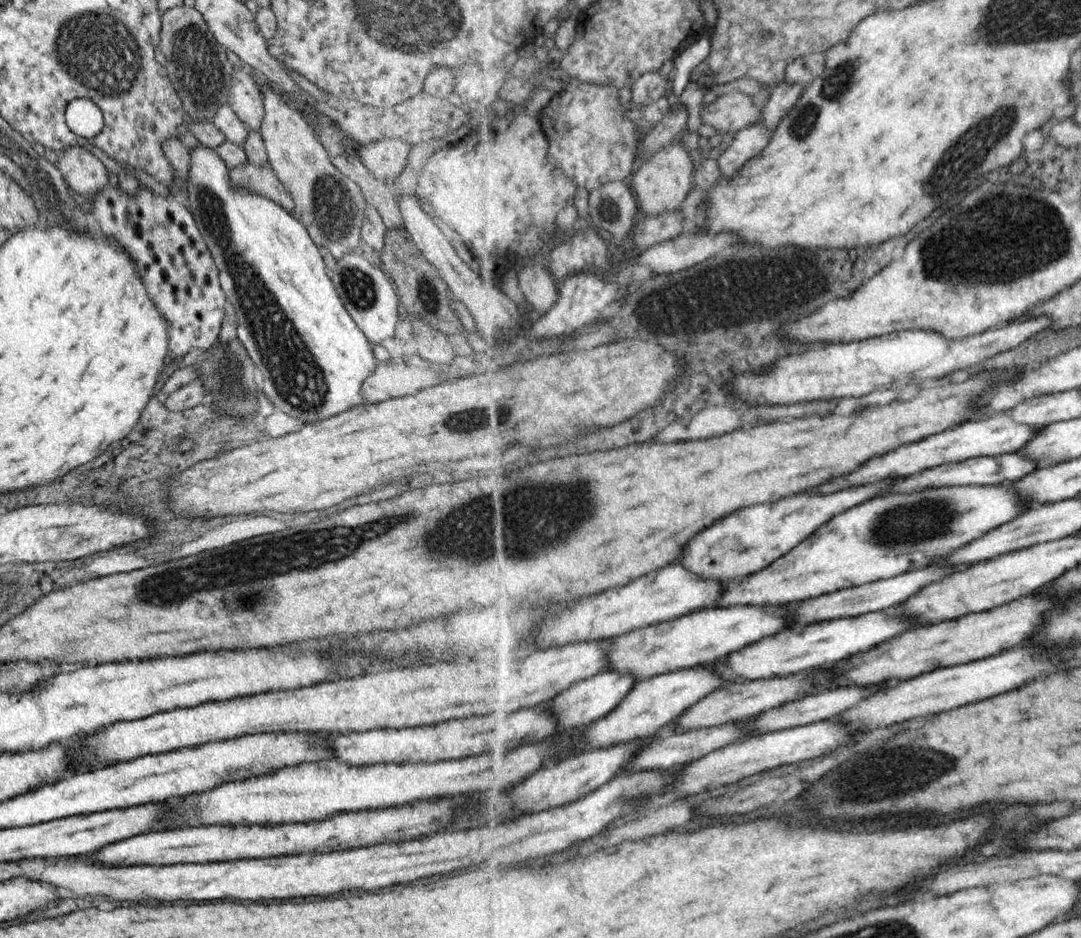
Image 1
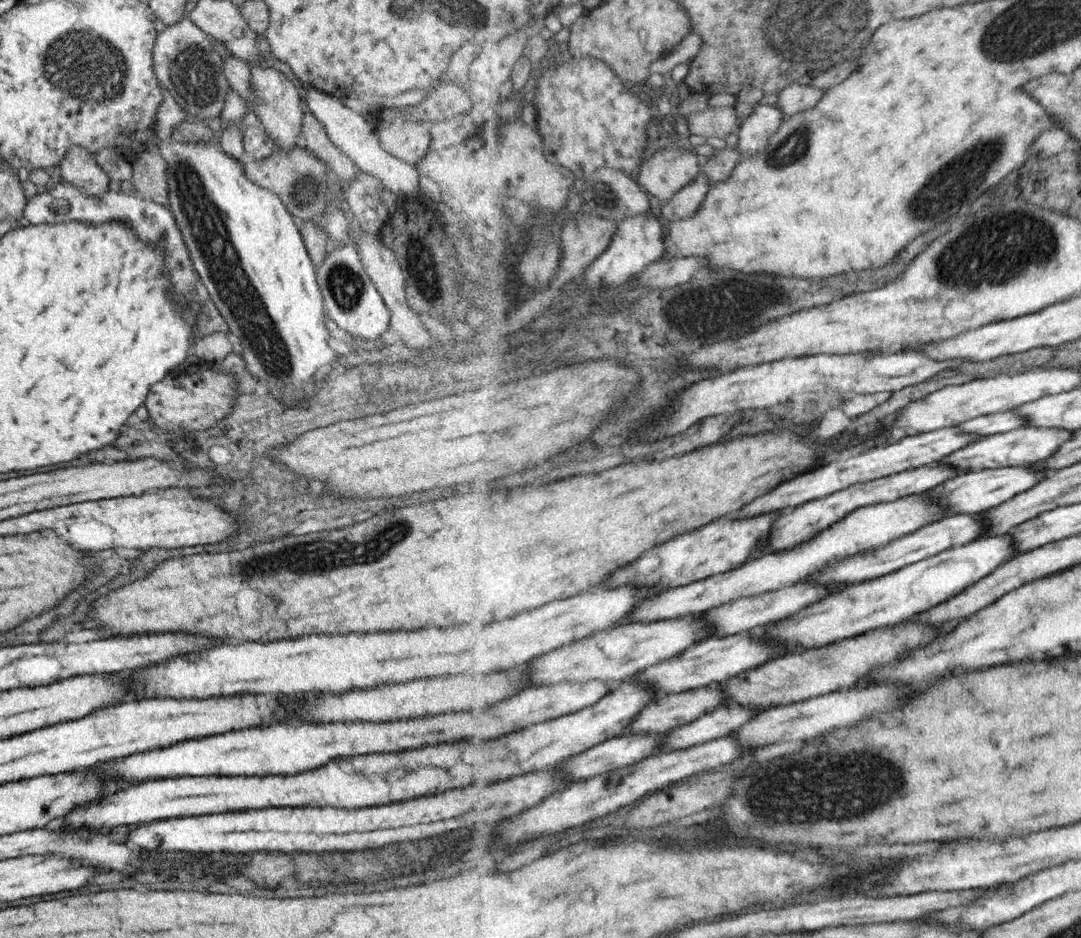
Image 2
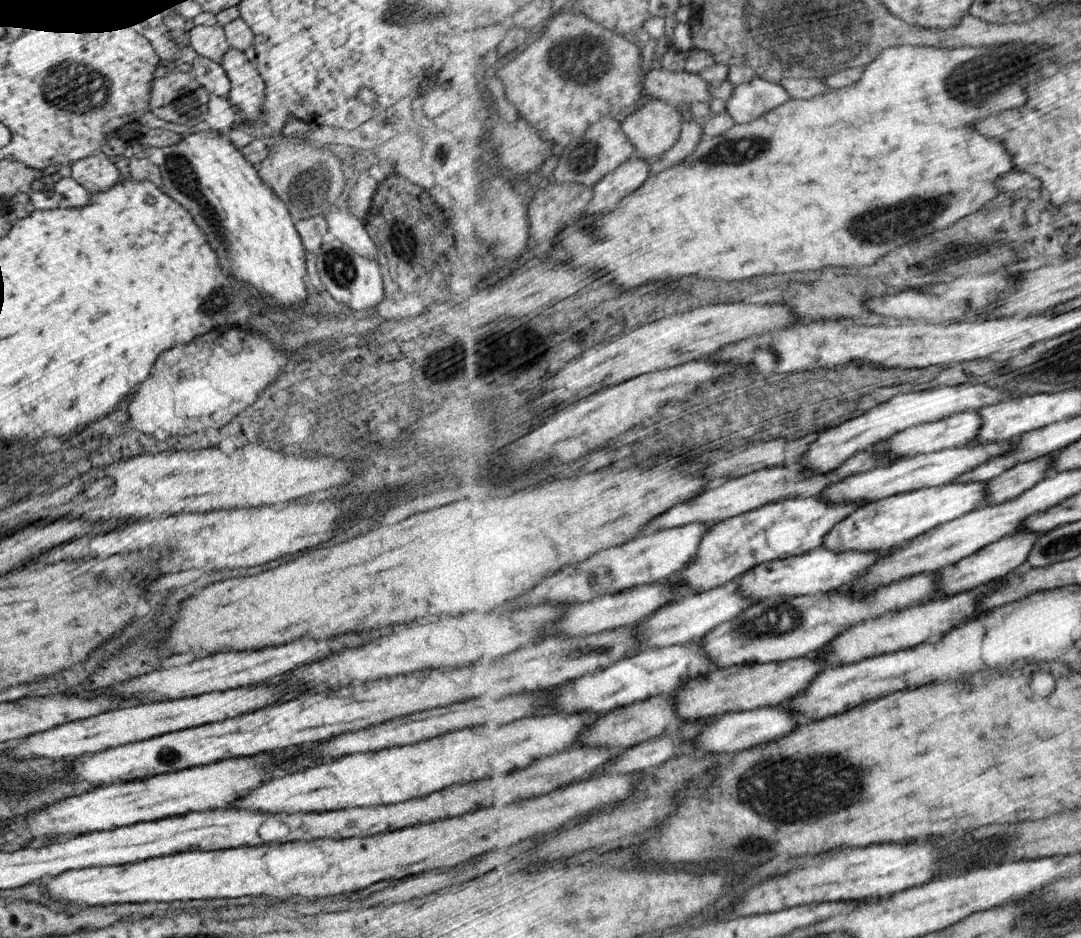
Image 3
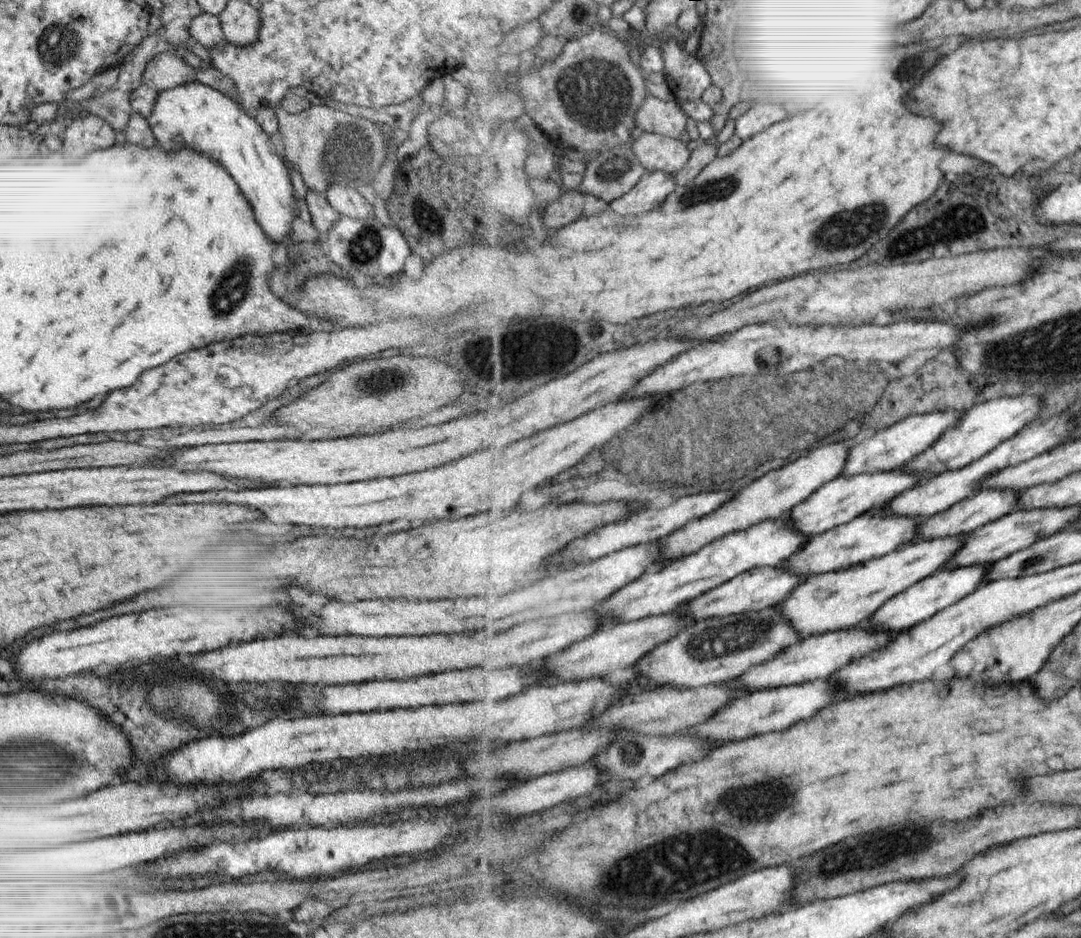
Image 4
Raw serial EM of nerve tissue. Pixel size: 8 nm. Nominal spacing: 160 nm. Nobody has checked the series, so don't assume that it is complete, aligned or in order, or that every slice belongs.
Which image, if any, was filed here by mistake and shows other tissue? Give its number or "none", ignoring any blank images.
none

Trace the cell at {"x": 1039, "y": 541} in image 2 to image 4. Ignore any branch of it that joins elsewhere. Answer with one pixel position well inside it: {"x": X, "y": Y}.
{"x": 947, "y": 587}

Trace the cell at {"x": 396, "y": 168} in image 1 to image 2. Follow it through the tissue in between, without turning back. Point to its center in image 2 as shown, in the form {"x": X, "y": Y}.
{"x": 409, "y": 142}

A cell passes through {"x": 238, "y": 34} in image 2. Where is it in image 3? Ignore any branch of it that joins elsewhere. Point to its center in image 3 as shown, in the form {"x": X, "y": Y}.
{"x": 210, "y": 42}

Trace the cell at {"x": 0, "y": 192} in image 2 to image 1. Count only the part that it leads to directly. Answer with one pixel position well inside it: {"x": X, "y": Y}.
{"x": 6, "y": 201}

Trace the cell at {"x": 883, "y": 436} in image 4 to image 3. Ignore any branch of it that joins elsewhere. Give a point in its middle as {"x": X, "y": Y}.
{"x": 957, "y": 430}

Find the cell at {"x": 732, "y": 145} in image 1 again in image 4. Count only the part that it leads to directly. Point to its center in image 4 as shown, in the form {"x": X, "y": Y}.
{"x": 760, "y": 117}

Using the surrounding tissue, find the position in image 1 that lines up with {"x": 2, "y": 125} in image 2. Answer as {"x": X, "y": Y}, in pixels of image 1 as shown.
{"x": 8, "y": 100}

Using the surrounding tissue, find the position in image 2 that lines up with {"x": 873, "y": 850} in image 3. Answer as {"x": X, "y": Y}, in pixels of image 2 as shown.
{"x": 868, "y": 857}

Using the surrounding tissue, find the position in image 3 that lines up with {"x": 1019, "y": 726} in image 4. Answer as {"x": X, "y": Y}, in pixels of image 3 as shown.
{"x": 1032, "y": 725}

